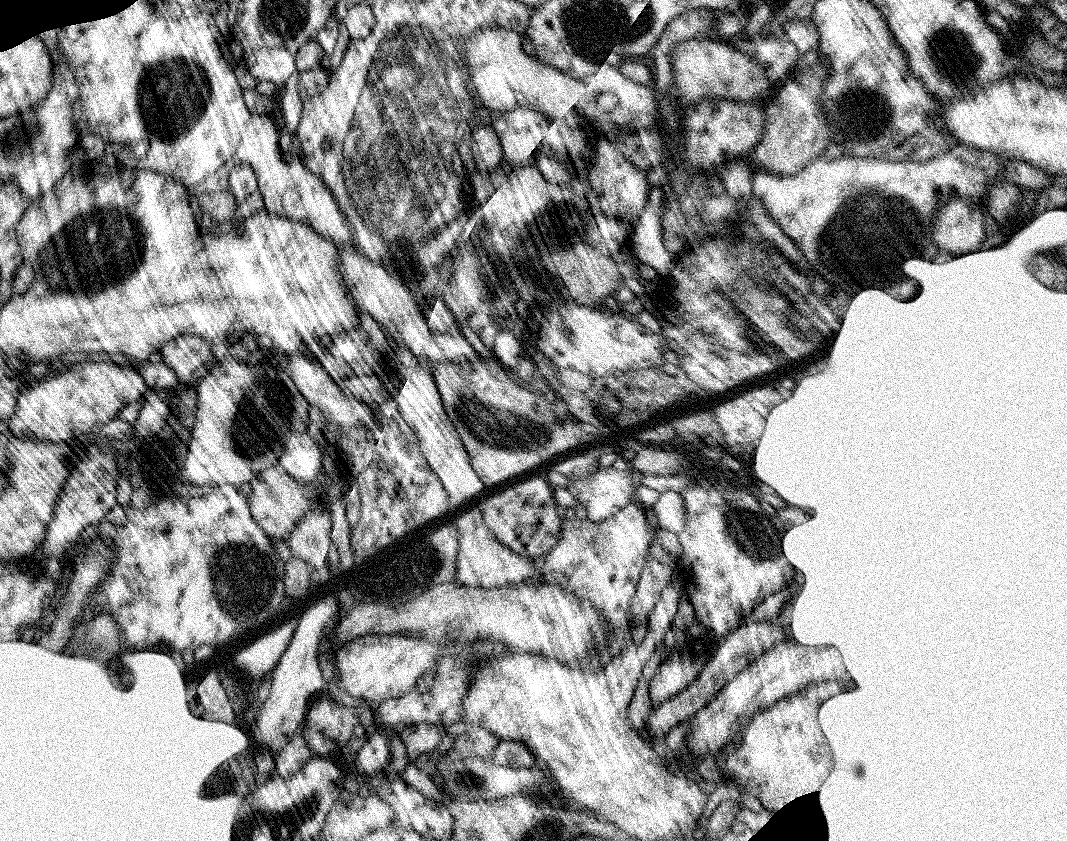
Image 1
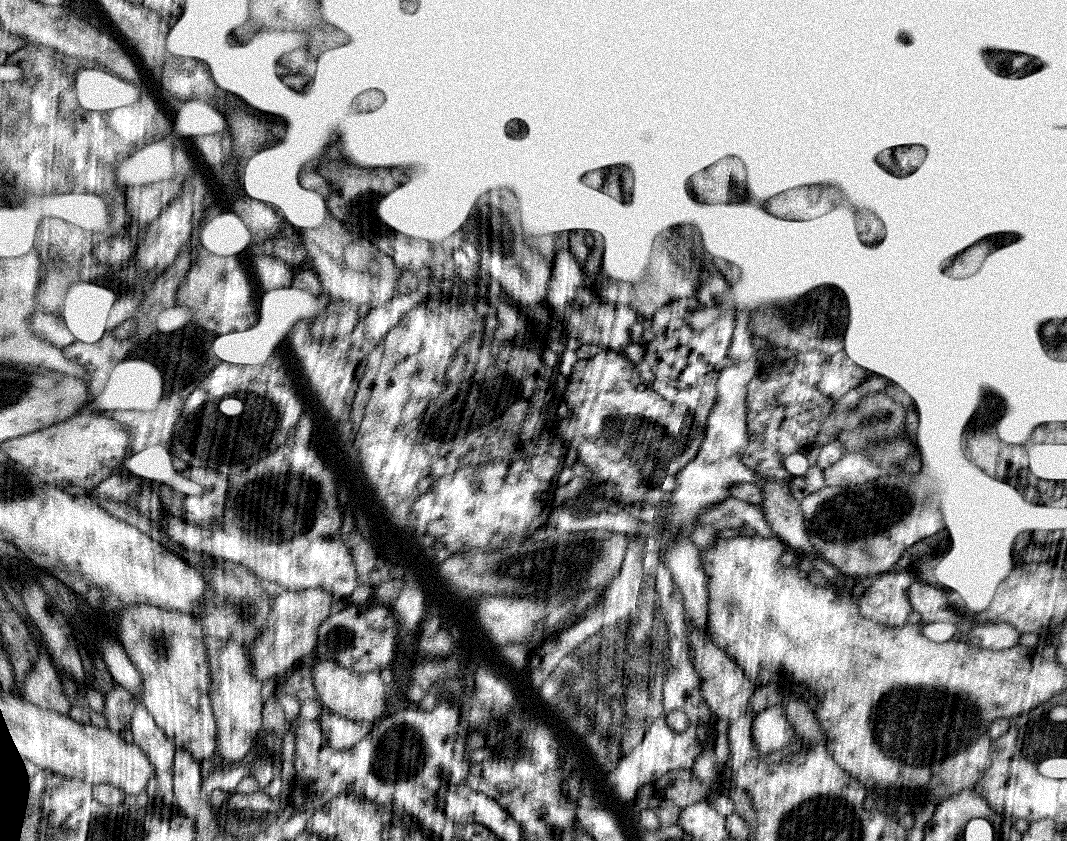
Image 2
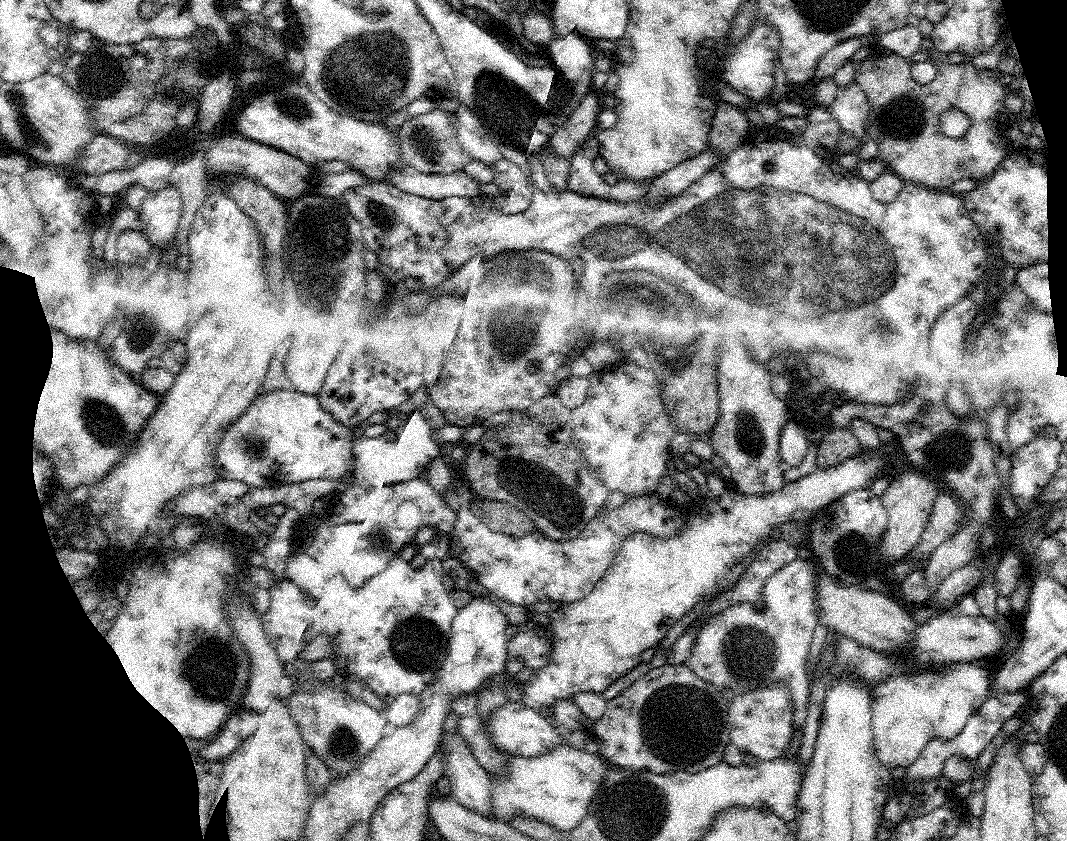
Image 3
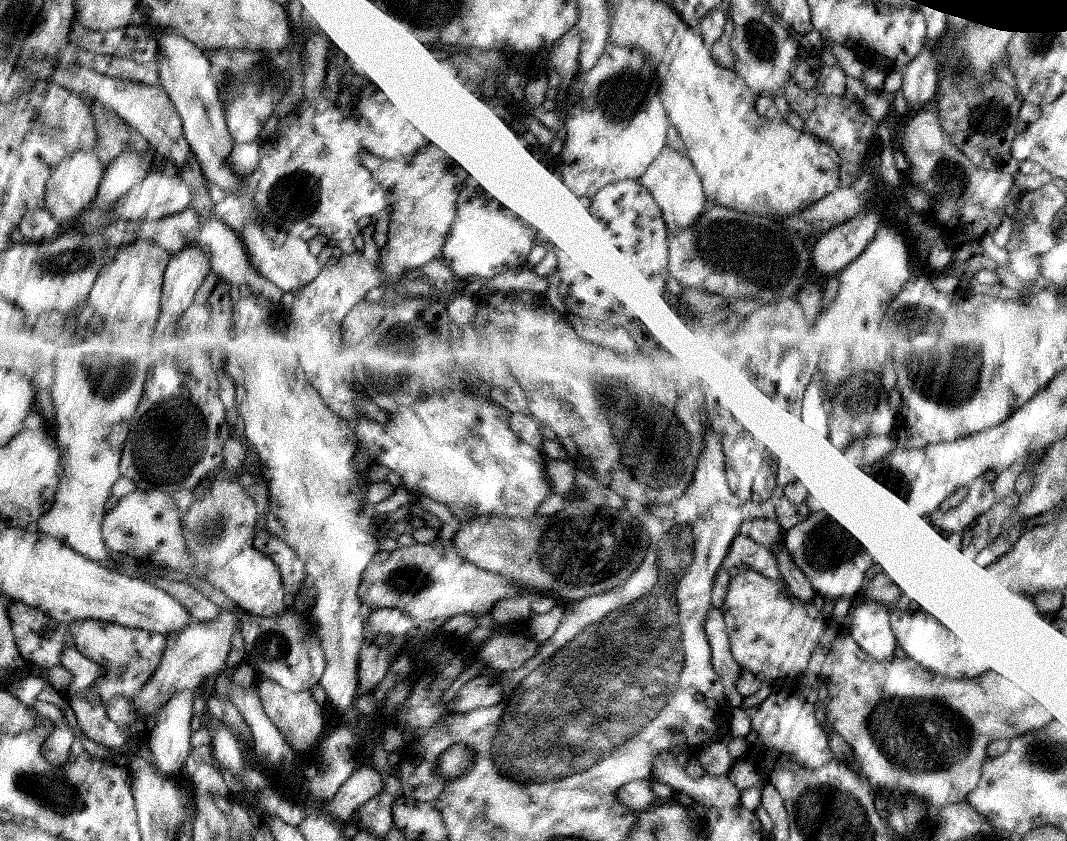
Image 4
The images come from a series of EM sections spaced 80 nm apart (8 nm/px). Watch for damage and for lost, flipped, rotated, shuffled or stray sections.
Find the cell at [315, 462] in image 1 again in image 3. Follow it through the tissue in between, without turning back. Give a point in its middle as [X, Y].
[474, 138]

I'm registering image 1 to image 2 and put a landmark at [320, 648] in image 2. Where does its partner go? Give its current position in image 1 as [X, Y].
[762, 103]

